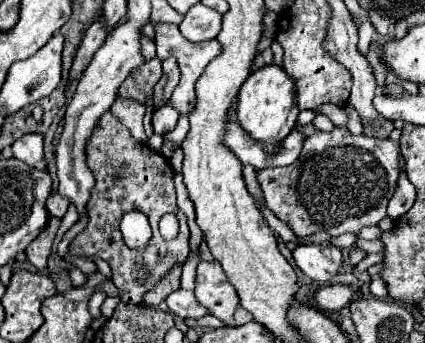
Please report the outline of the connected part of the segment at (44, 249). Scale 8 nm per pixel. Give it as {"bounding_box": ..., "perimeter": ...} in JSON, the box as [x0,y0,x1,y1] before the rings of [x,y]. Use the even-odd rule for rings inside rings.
{"bounding_box":[25,217,61,271],"perimeter":[[[51,217],[47,227],[41,231],[41,235],[25,249],[27,253],[27,259],[41,271],[47,267],[47,257],[51,253],[51,247],[53,247],[53,241],[55,241],[55,235],[57,235],[57,229],[61,225],[61,219],[55,219]]]}

